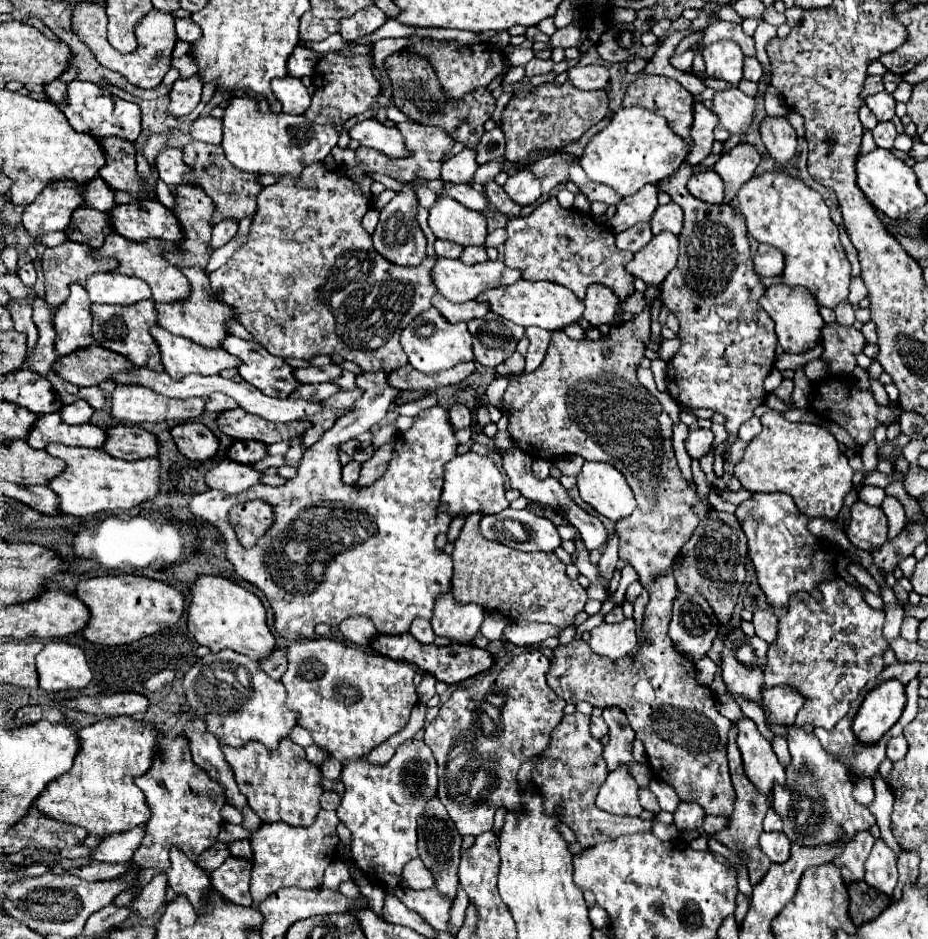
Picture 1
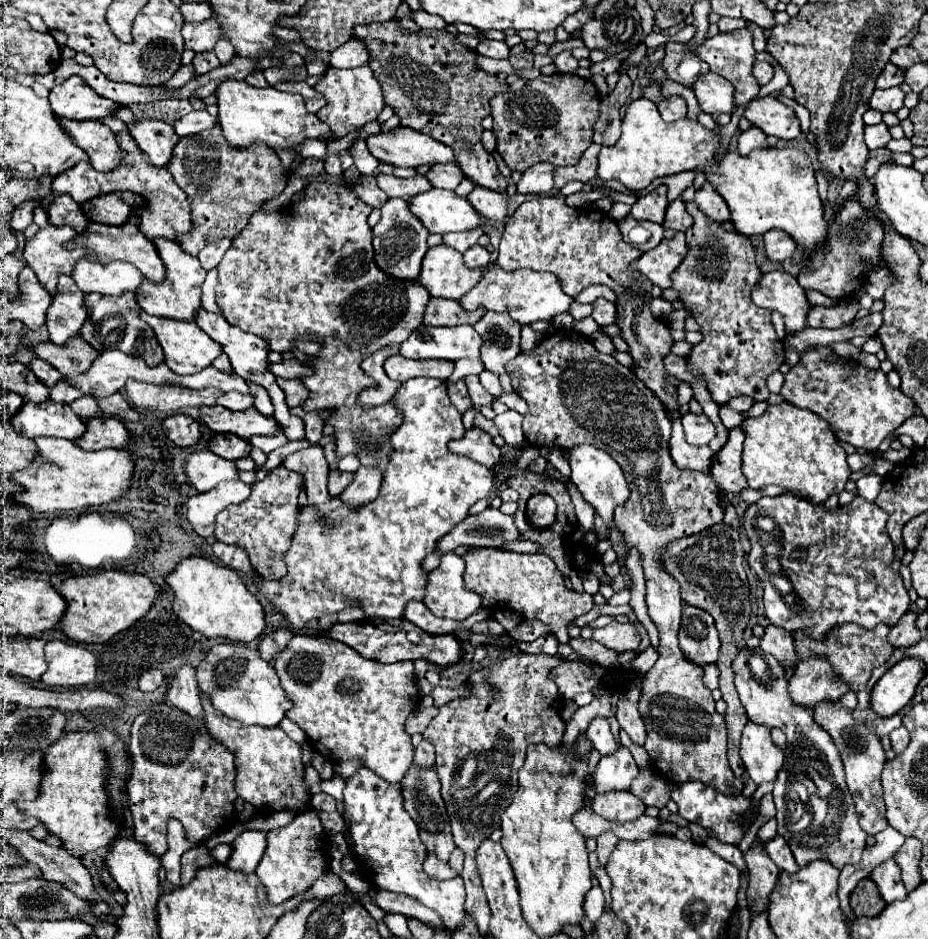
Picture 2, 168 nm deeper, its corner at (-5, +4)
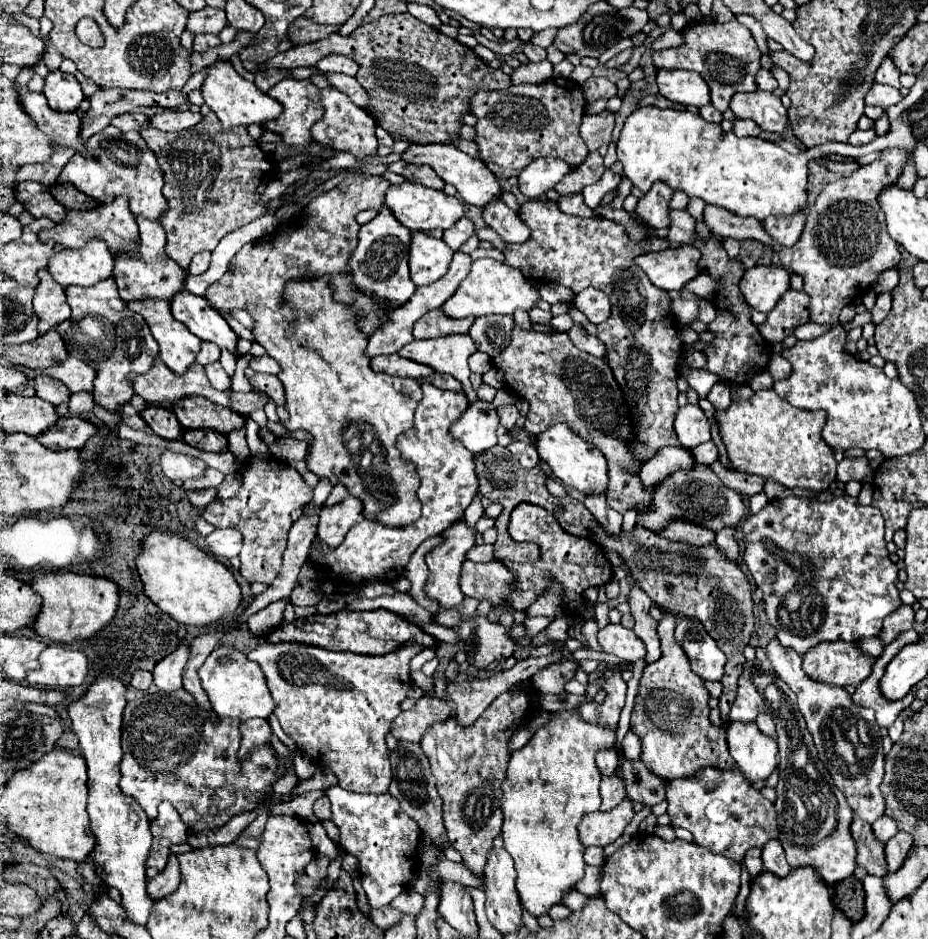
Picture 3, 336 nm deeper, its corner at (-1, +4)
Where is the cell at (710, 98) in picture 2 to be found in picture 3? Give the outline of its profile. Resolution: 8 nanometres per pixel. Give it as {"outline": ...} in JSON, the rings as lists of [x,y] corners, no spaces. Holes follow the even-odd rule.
{"outline":[[[657,69],[659,95],[673,103],[703,107],[709,103],[709,87],[695,71]]]}

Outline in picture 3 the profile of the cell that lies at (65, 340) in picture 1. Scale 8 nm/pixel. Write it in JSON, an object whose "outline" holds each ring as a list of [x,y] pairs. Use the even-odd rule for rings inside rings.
{"outline":[[[47,269],[39,271],[39,285],[35,289],[33,299],[35,313],[39,317],[39,331],[45,333],[53,327],[57,327],[61,321],[65,321],[71,315],[71,309],[65,299],[65,289],[59,285]]]}

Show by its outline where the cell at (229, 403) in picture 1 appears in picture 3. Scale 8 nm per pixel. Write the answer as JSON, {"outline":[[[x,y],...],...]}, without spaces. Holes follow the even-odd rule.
{"outline":[[[255,391],[249,393],[231,393],[231,409],[241,415],[249,415],[257,409],[263,409],[267,405],[267,397],[259,395]]]}

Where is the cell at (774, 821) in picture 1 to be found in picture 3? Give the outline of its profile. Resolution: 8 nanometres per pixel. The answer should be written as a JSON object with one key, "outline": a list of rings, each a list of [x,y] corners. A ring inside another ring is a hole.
{"outline":[[[751,849],[747,855],[745,855],[745,861],[743,861],[747,873],[751,877],[757,877],[761,871],[763,871],[763,863],[761,863],[761,851],[759,849]]]}

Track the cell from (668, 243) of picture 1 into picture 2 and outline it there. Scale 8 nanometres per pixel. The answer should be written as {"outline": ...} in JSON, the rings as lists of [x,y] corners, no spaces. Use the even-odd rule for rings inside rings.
{"outline":[[[679,231],[673,239],[663,239],[655,249],[645,251],[639,259],[631,263],[633,271],[643,273],[649,277],[651,283],[659,285],[661,289],[671,287],[671,273],[679,267],[687,253],[687,243],[685,243],[685,233]]]}

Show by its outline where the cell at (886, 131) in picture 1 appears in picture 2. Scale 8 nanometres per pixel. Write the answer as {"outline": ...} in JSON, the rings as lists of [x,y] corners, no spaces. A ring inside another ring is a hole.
{"outline":[[[879,123],[879,125],[867,125],[865,127],[865,143],[867,147],[873,151],[873,149],[879,149],[879,147],[887,147],[887,143],[891,141],[891,133],[889,133],[889,127],[885,123]]]}

